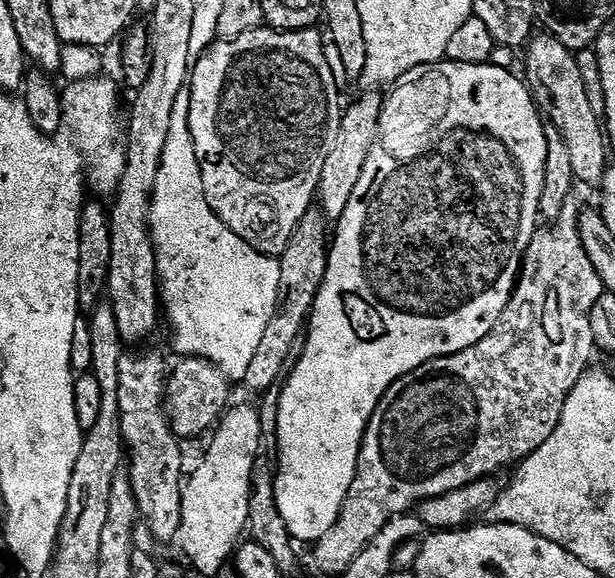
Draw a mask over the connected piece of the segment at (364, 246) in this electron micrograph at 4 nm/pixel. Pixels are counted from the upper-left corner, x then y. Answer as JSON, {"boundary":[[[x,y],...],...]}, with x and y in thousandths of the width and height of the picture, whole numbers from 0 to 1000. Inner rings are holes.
{"boundary":[[[724,102],[702,112],[673,116],[660,123],[660,130],[654,130],[650,138],[629,156],[624,168],[611,246],[608,254],[602,254],[595,289],[589,289],[589,303],[582,303],[582,324],[576,324],[576,337],[569,337],[563,365],[543,389],[530,476],[498,564],[494,606],[491,597],[486,606],[488,619],[485,611],[480,619],[481,633],[478,625],[473,633],[475,647],[472,638],[467,647],[468,661],[465,652],[460,661],[462,675],[455,680],[455,696],[449,701],[449,869],[452,884],[459,884],[459,898],[465,898],[468,924],[483,938],[520,936],[524,926],[530,926],[530,919],[543,912],[556,870],[569,849],[569,836],[576,836],[592,747],[626,676],[647,656],[686,635],[694,625],[750,611],[790,587],[790,580],[797,580],[800,567],[811,559],[813,547],[829,524],[833,505],[839,502],[852,436],[862,427],[881,382],[878,346],[888,303],[886,211],[878,190],[872,187],[872,175],[865,170],[865,157],[857,145],[847,135],[844,140],[829,121],[807,111],[766,112]]]}

